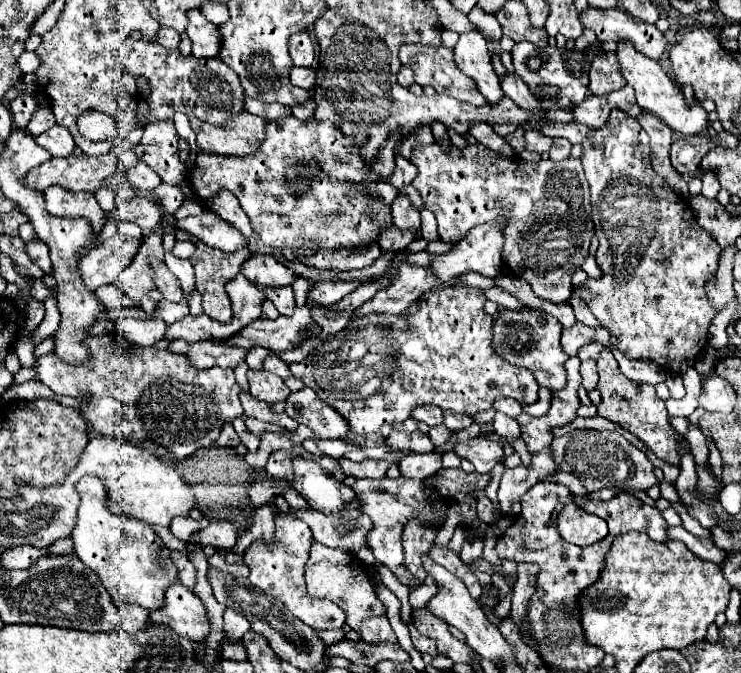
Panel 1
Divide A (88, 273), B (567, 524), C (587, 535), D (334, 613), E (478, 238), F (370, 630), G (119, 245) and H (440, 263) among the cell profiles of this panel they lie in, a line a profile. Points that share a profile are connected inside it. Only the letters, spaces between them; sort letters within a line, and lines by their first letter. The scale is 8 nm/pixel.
A G
B C
D
E H
F

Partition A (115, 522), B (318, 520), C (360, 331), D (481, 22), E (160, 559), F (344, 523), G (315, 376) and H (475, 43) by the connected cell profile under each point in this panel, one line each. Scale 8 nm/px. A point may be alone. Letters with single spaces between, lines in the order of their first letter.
A E
B F
C G
D
H

